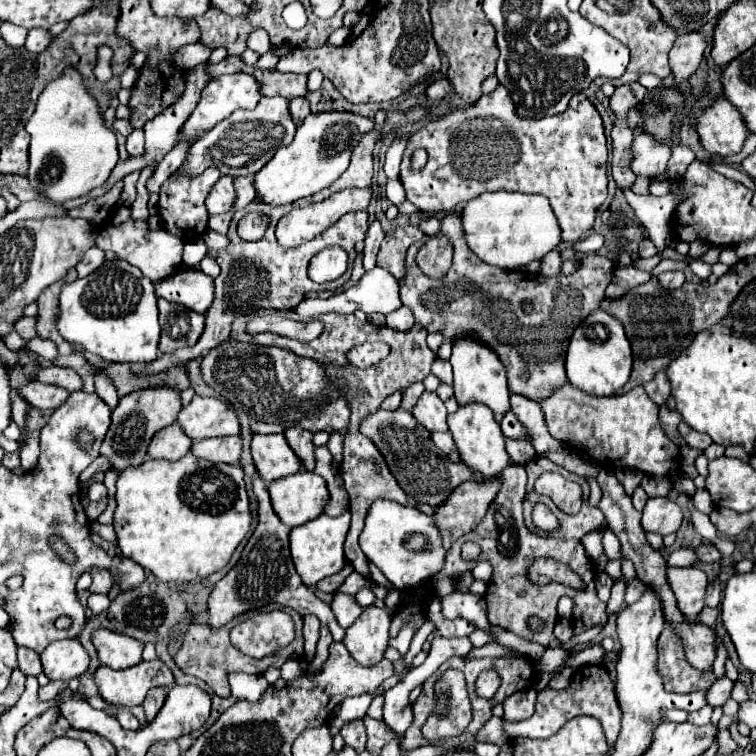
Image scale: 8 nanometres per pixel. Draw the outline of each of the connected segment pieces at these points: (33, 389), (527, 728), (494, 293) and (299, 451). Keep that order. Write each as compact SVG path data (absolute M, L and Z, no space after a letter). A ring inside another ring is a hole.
M31 381L27 385L21 385L17 389L17 393L31 407L37 407L37 409L57 409L69 397L69 393L65 389L55 387L55 385L45 385L45 383L39 383L39 381Z
M585 665L585 667L575 669L569 687L565 687L561 691L555 691L551 687L539 691L537 709L535 709L533 717L529 717L529 719L525 719L521 723L505 721L503 727L505 727L505 733L507 733L509 739L515 739L515 737L547 739L547 737L555 735L565 725L565 721L569 721L569 719L573 719L577 715L595 717L603 725L607 743L615 745L621 729L622 712L617 697L613 693L613 685L611 685L611 679L609 679L609 673L607 673L605 667L601 667L601 665Z
M449 213L441 225L441 235L453 243L453 265L445 277L429 279L415 261L417 251L429 237L425 236L411 245L405 261L407 275L401 281L403 305L413 311L415 321L429 333L443 333L447 341L471 337L491 347L505 365L511 393L519 393L535 401L549 397L553 389L567 381L565 353L569 337L573 329L599 307L613 275L613 261L601 255L587 255L583 269L569 277L543 277L525 271L499 269L483 263L473 255L473 251L469 251L461 229L461 213ZM525 301L531 303L531 313L523 311Z
M289 427L285 431L285 437L289 441L289 447L293 449L293 453L299 457L303 469L314 471L315 457L313 457L313 433L301 429L301 427Z

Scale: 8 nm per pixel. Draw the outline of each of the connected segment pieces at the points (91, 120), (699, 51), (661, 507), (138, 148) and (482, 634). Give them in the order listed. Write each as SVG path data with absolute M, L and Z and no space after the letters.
M73 67L39 95L35 113L27 121L27 133L31 135L29 183L57 203L83 197L91 189L101 187L119 161L117 137L105 125L97 99L89 95Z
M699 31L685 33L675 39L673 49L669 51L669 67L675 87L679 87L697 71L703 59L703 51L705 51L705 39Z
M653 497L643 509L643 529L659 535L669 535L679 531L683 523L683 513L677 503L667 497Z
M133 131L129 137L127 137L127 151L129 155L145 155L145 147L143 147L143 131Z
M475 630L469 638L473 643L474 647L482 647L485 644L494 642L494 638L491 636L490 633L483 631L483 630Z

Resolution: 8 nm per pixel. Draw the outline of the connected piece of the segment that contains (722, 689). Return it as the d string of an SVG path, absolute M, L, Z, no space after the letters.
M727 677L717 679L715 685L709 687L709 691L707 691L707 701L709 701L709 705L711 705L711 707L713 707L713 705L723 705L723 703L731 697L733 685L735 685L735 683L733 683L731 679L727 679Z

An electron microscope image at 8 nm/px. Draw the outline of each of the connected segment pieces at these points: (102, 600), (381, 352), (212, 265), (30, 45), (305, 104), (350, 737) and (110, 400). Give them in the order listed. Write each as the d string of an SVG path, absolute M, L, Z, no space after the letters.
M93 593L93 595L89 595L89 599L87 599L87 607L91 609L93 615L105 611L109 605L111 605L111 601L109 601L107 595L97 595L97 593Z
M375 341L375 343L363 343L363 345L353 347L353 351L349 351L347 359L349 359L349 365L367 369L367 367L379 363L381 359L385 359L387 355L389 355L389 345L383 341Z
M208 255L200 262L200 268L205 274L213 277L213 279L221 273L216 260Z
M31 29L25 41L25 49L31 53L41 53L45 47L49 47L49 41L53 41L53 35L47 29Z
M295 97L289 101L289 111L291 111L291 117L293 121L299 125L311 111L309 111L309 101L303 99L303 97Z
M355 719L355 721L349 721L343 725L341 729L341 735L345 739L347 745L355 747L357 753L361 753L365 749L365 743L367 743L367 735L365 735L365 725L363 725L363 719Z
M97 371L97 375L95 375L95 393L97 393L111 409L113 409L113 407L117 405L117 401L119 401L119 395L117 395L117 391L113 389L111 379L105 377L105 375L99 373L99 371Z

